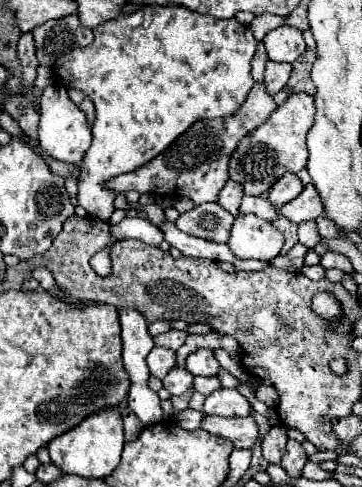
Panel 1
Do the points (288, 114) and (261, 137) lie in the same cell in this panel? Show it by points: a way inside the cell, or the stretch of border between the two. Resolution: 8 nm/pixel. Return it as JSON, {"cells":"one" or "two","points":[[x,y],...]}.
{"cells":"one","points":[[283,136]]}

